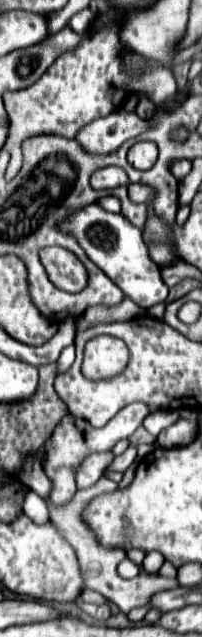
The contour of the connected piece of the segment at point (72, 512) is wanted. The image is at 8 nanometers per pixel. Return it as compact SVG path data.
M99 478L93 486L89 486L85 490L77 490L75 498L71 500L71 504L65 506L63 510L55 510L49 504L49 512L51 512L51 522L61 530L61 534L67 538L67 542L77 552L77 558L79 558L79 564L81 564L81 570L83 570L83 578L85 578L85 586L91 588L91 590L95 590L95 592L99 592L99 594L103 594L113 604L117 604L123 614L129 614L133 608L139 608L139 602L135 602L135 598L139 598L139 582L151 582L151 584L159 584L161 582L161 588L163 590L177 588L179 582L175 578L177 568L173 564L169 566L171 578L163 578L159 574L147 574L147 572L141 572L137 578L134 578L134 581L125 580L125 578L119 576L117 564L121 562L121 558L125 558L125 550L123 548L107 548L107 546L101 546L99 536L91 532L91 526L87 526L87 522L83 518L89 502L93 502L93 498L97 498L101 494L107 494L107 492L115 492L115 490L119 490L119 484L117 482L107 480L107 478Z

